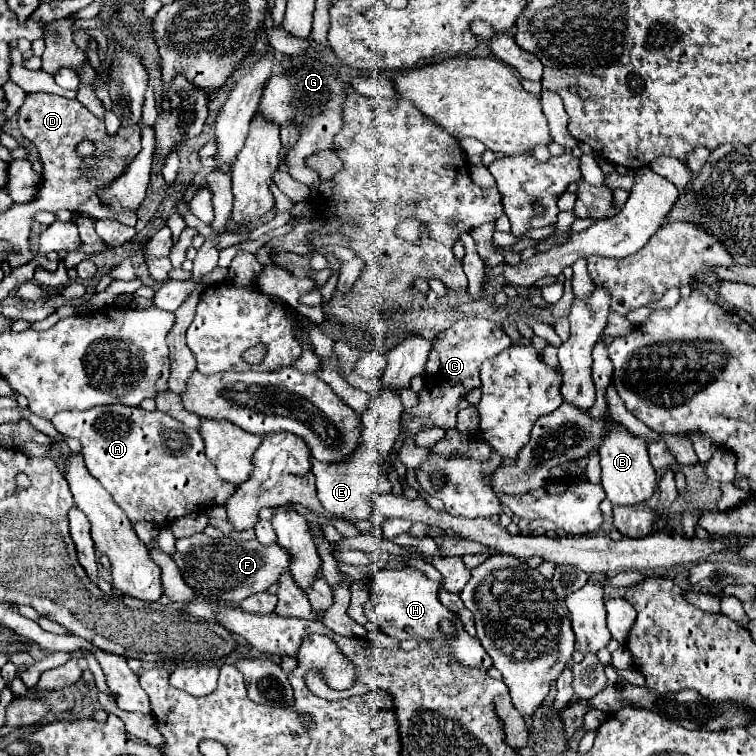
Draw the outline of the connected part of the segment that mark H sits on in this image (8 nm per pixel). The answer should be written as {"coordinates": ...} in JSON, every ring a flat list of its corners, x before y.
{"coordinates":[[404,567,404,569,380,569,372,577,370,585,370,599,364,603,364,613,366,617,380,627,386,635,404,641,404,639,428,639,436,647,444,643,444,637,438,635,438,623,442,619,452,619,458,623,458,615,448,611,442,601,438,599,440,583,428,579,424,573]]}

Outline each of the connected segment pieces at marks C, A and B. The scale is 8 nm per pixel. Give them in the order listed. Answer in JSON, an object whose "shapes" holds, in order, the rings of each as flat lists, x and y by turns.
{"shapes":[[[464,317,438,335,438,343,432,347,432,351,428,355,428,363,426,363,426,385,418,393,420,405,406,409,402,415,402,425,406,429,410,429,410,437,398,451,398,459,406,465,408,471,416,469,426,459,426,455,430,451,430,449,414,447,414,443,412,443,412,437,422,427,422,421,432,421,434,425,444,427,444,429,456,429,458,401,466,395,466,391,478,387,480,365,486,359,496,357,510,345,512,345,512,341,504,333,504,329,498,323,484,319,484,317]],[[98,405,86,411,62,411,54,415,52,425,66,437,76,437,82,441,86,469,114,497,114,503,126,511,130,521,154,521,156,525,166,525,168,519,184,517,198,507,226,503,236,489,218,479,214,465,204,455,204,441,200,433,182,425,174,417,166,417,166,413,160,409,144,411,142,407]],[[612,423,608,437,600,447,600,465,602,465,602,487,612,505,636,507,644,505,646,499,654,495,656,489,656,471,650,465,646,441,628,433,620,423]]]}

